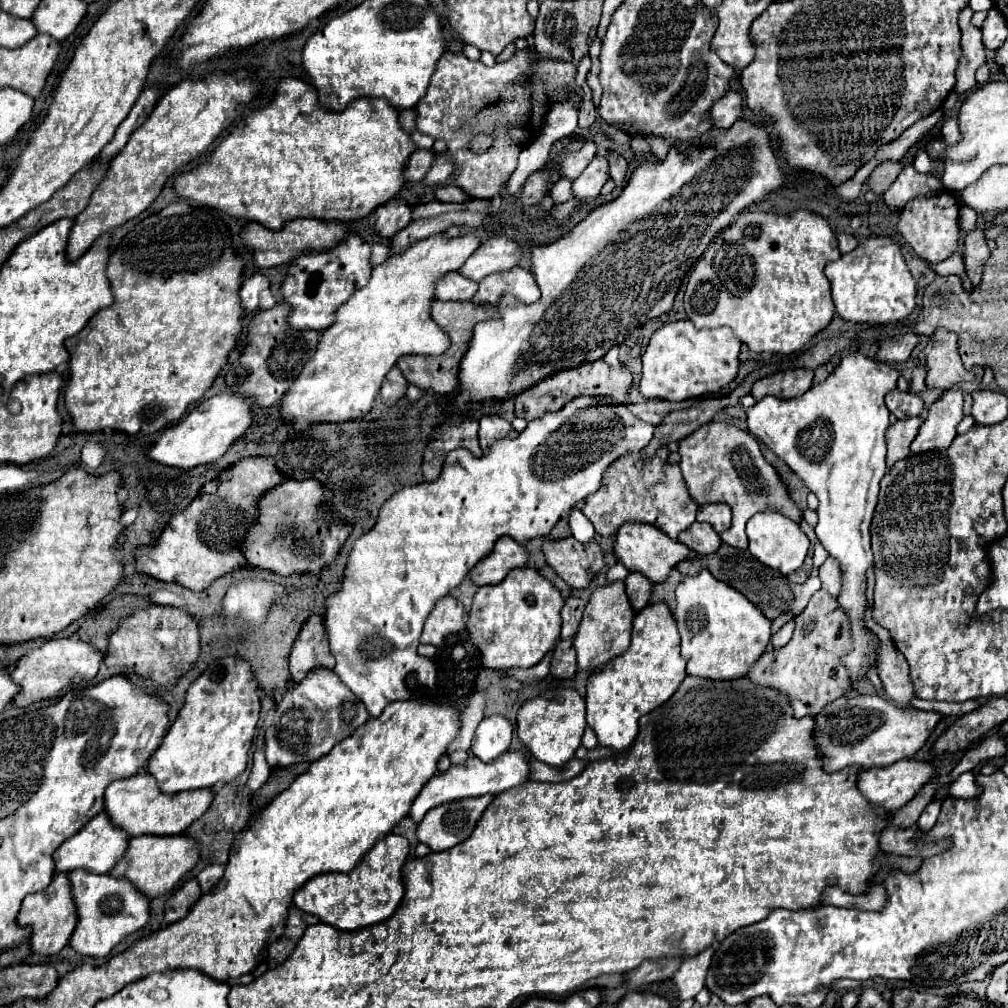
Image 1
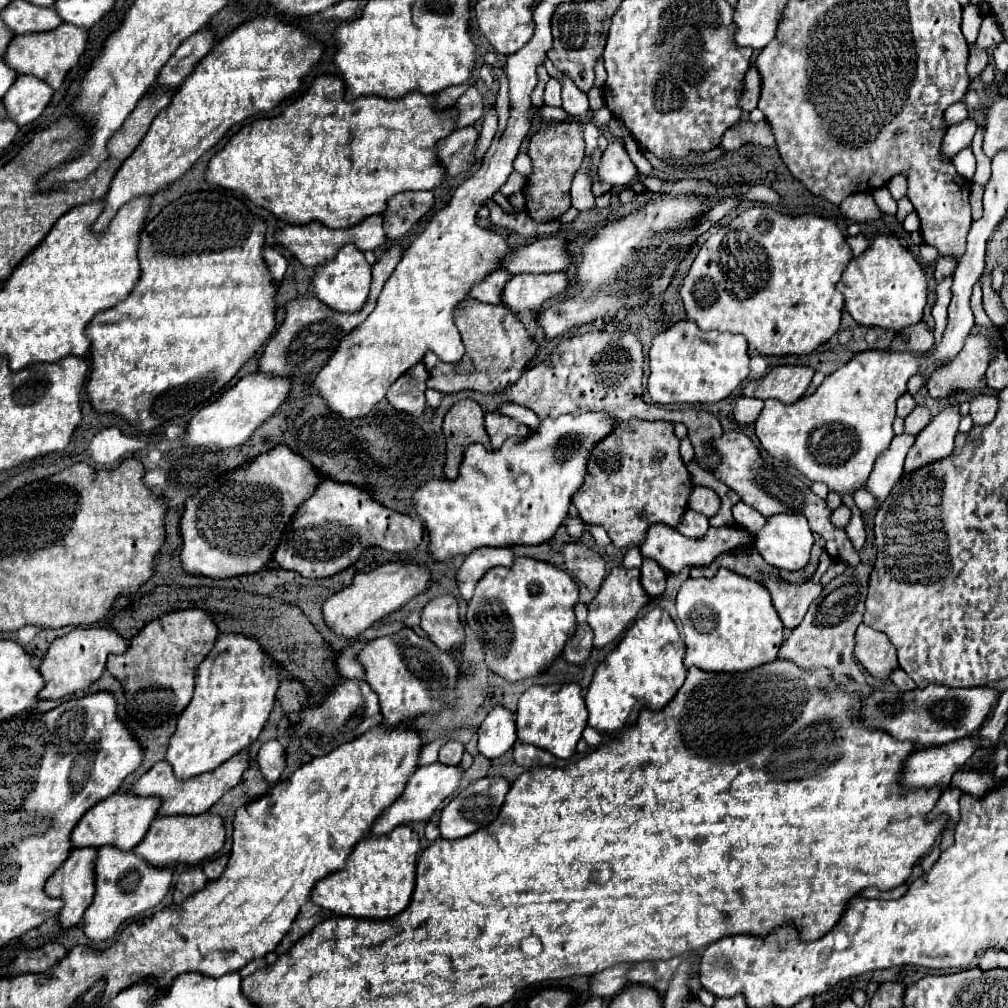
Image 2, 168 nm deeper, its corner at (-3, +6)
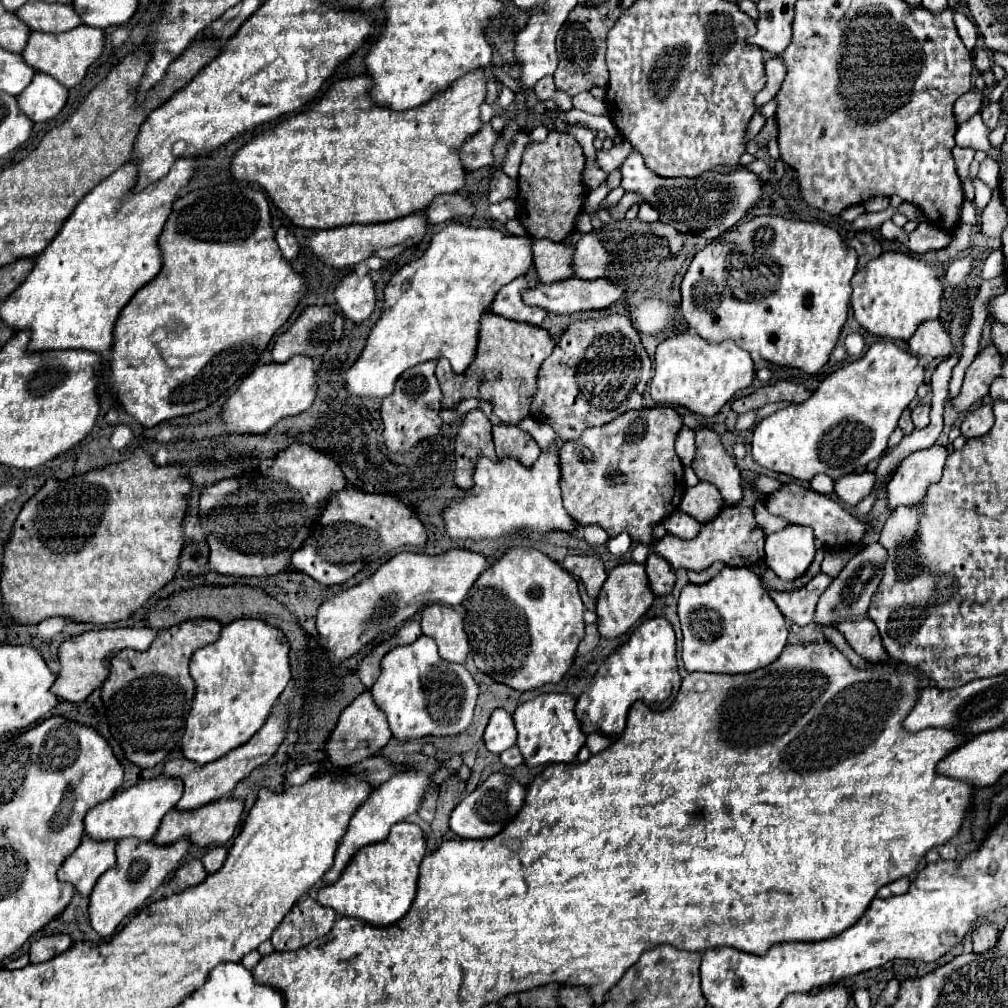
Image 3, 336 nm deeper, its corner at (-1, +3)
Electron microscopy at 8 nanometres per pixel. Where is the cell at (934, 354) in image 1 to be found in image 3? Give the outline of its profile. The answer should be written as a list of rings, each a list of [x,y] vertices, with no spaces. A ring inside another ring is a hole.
[[[986,346],[974,358],[974,362],[968,366],[966,376],[964,376],[964,384],[962,384],[962,392],[950,404],[956,410],[966,412],[978,400],[982,400],[990,390],[990,382],[994,382],[994,378],[998,374],[1002,374],[1002,364],[1000,362],[1002,362],[1002,358],[1000,358],[998,348],[996,346]]]

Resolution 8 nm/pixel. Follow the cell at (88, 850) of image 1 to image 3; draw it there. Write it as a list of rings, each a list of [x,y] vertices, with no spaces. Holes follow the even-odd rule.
[[[156,776],[152,780],[140,780],[134,786],[114,794],[110,800],[94,806],[86,814],[86,834],[94,840],[122,840],[122,838],[138,838],[152,840],[164,814],[168,814],[182,796],[182,782],[174,782],[174,778]]]

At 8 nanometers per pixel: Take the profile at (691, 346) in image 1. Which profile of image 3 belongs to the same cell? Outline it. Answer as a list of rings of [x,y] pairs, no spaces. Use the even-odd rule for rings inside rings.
[[[686,330],[658,344],[650,394],[658,404],[678,404],[700,416],[714,416],[736,392],[748,388],[754,376],[750,354],[738,348],[734,340],[710,344],[696,332]]]

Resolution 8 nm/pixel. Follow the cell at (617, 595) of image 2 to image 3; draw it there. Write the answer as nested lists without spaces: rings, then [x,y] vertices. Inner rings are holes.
[[[624,562],[618,564],[610,574],[608,580],[602,586],[602,592],[598,596],[598,630],[604,638],[618,638],[622,636],[630,626],[636,624],[638,618],[642,618],[648,610],[648,604],[652,604],[654,592],[648,584],[646,568],[644,564],[636,562]]]

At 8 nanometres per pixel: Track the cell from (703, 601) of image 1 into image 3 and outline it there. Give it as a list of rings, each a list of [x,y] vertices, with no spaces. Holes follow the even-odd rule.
[[[724,568],[708,584],[688,584],[678,598],[682,626],[682,660],[688,672],[754,672],[772,664],[788,638],[788,626],[750,568]]]

